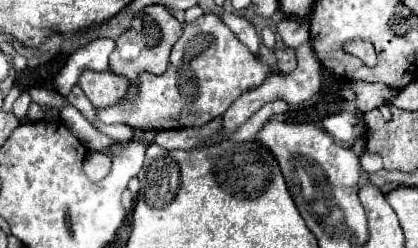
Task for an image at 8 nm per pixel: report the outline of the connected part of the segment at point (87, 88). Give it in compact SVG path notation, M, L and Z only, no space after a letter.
M93 70L83 72L79 78L79 86L95 108L119 104L127 96L127 88L129 88L123 76L117 76L109 70L107 72L93 72Z

